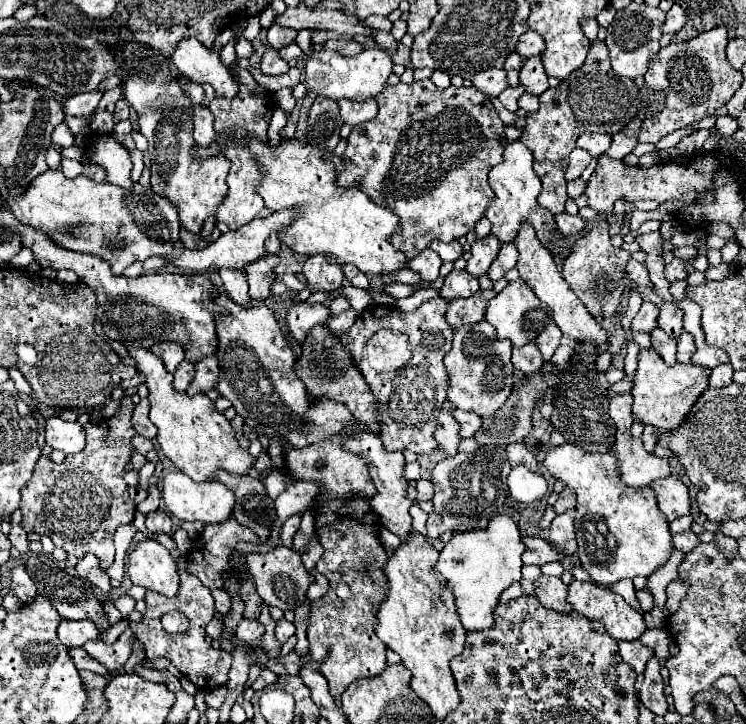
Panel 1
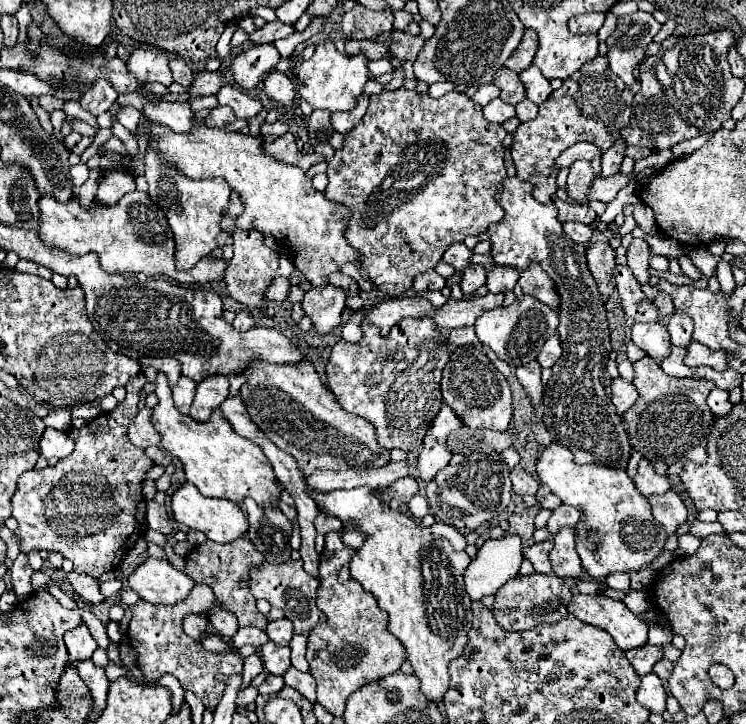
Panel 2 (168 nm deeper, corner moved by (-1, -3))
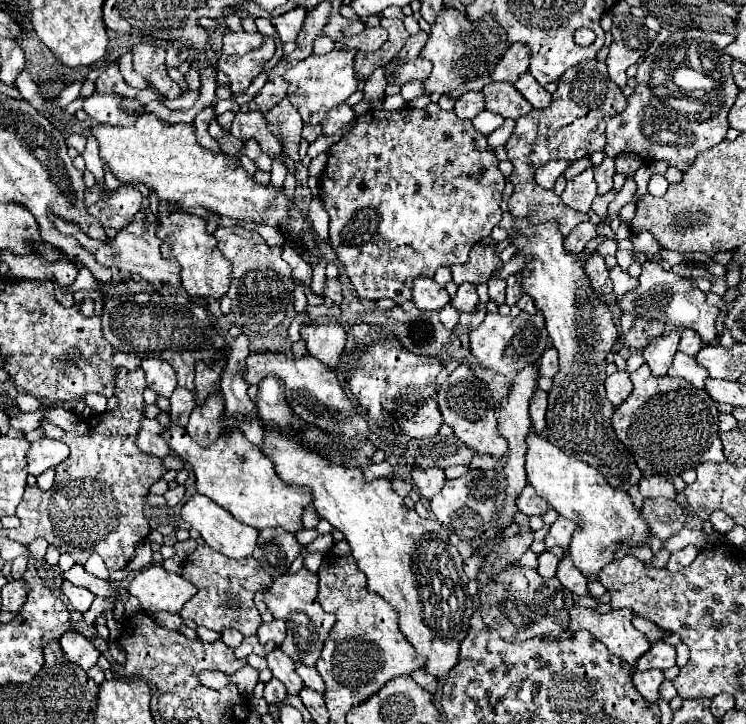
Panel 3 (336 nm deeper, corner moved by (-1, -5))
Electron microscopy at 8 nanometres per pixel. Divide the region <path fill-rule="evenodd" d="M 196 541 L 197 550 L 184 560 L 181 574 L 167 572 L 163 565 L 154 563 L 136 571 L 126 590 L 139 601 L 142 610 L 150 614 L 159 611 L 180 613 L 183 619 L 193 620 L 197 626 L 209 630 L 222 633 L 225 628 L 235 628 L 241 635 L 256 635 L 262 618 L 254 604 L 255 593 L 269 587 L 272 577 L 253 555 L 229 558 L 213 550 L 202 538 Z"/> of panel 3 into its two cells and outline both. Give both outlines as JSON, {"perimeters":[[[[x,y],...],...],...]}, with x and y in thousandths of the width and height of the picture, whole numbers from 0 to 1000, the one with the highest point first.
{"perimeters":[[[[271,743],[263,747],[264,760],[247,773],[241,794],[261,807],[264,819],[241,843],[243,852],[259,856],[267,866],[275,865],[296,874],[302,867],[315,867],[323,877],[343,877],[351,854],[340,834],[342,819],[361,811],[366,805],[365,797],[355,791],[339,767],[322,772],[307,771],[286,760]]],[[[210,778],[182,789],[169,815],[186,830],[190,843],[201,848],[213,844],[241,847],[264,819],[261,807],[241,793],[224,790]]]]}

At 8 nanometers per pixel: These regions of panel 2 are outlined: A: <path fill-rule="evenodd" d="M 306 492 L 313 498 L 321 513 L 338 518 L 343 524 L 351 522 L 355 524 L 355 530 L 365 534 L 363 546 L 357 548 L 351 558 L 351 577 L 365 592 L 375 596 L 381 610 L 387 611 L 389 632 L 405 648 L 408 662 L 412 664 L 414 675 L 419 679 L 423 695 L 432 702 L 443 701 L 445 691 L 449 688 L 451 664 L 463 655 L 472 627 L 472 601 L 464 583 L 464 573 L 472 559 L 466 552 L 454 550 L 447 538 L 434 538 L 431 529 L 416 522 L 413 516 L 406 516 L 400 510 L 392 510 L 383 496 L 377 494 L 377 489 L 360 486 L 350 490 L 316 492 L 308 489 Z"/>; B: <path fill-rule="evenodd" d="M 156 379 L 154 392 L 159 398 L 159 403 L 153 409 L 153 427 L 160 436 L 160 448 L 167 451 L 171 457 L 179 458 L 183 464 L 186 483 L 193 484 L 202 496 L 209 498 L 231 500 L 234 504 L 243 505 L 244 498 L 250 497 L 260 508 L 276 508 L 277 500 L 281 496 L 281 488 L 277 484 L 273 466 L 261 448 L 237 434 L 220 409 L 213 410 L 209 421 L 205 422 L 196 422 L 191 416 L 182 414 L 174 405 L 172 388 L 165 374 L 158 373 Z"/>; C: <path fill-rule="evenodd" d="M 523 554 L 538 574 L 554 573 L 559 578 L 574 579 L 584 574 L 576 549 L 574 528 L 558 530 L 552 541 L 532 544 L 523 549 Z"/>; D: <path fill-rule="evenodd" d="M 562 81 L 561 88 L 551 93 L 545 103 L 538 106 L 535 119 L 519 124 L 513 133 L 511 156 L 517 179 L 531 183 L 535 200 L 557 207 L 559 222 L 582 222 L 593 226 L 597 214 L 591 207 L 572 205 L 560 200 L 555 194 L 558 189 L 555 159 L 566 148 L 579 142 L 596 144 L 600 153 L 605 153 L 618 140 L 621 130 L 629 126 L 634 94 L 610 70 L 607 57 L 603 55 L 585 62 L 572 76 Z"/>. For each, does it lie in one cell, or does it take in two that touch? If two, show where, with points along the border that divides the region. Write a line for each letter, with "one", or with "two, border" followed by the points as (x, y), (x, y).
A: one
B: one
C: two, border (552, 540), (553, 545), (548, 556), (552, 572)
D: one

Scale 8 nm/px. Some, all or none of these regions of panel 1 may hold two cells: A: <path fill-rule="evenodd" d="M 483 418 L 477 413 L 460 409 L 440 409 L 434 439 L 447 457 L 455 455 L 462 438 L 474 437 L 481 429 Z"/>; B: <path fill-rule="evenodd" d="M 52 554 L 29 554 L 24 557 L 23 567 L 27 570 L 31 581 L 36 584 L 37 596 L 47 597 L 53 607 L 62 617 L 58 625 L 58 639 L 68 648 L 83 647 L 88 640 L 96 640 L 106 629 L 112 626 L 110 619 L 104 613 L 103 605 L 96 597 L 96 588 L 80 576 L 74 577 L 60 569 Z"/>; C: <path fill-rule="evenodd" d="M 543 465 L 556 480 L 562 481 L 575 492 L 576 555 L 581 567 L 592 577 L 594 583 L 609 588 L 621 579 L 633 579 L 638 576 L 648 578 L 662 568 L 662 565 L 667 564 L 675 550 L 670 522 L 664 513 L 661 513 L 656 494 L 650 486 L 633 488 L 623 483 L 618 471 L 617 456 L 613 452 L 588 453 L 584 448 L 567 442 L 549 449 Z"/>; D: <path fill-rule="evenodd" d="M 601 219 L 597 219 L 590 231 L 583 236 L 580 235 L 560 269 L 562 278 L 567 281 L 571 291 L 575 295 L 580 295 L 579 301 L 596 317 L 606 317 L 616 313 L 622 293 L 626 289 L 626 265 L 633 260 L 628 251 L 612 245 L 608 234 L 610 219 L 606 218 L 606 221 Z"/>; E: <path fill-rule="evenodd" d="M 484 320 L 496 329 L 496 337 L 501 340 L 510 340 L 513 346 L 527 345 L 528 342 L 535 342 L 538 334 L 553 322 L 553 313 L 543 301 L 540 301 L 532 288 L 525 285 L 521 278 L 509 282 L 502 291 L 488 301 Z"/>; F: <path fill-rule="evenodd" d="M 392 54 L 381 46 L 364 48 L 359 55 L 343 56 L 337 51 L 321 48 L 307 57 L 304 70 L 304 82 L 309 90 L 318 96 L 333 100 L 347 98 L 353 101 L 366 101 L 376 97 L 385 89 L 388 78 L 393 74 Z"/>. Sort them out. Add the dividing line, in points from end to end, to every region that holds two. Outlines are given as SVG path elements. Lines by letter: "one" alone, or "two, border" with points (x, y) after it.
A: two, border (453, 409), (452, 415), (459, 427), (459, 433), (463, 437)
B: two, border (62, 619), (88, 619), (98, 629), (100, 634)
C: one
D: one
E: one
F: one

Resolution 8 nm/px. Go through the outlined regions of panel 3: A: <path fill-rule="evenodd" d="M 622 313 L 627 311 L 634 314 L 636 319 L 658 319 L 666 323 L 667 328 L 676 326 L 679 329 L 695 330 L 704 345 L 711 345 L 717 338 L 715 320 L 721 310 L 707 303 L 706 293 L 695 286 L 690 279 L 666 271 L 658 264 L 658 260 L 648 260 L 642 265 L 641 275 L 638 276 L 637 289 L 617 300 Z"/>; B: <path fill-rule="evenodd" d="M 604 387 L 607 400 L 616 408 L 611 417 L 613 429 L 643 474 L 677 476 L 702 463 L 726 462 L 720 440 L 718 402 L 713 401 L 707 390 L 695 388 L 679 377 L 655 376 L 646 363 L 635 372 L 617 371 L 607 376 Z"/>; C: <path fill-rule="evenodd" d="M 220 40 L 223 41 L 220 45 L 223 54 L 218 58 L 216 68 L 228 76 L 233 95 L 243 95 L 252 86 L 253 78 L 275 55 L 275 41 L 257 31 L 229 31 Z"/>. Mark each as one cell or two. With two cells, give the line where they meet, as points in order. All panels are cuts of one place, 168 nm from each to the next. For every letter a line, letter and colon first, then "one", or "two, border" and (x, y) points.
A: one
B: two, border (630, 373), (631, 391), (616, 409)
C: two, border (265, 36), (259, 47), (247, 52), (242, 54), (223, 53)

